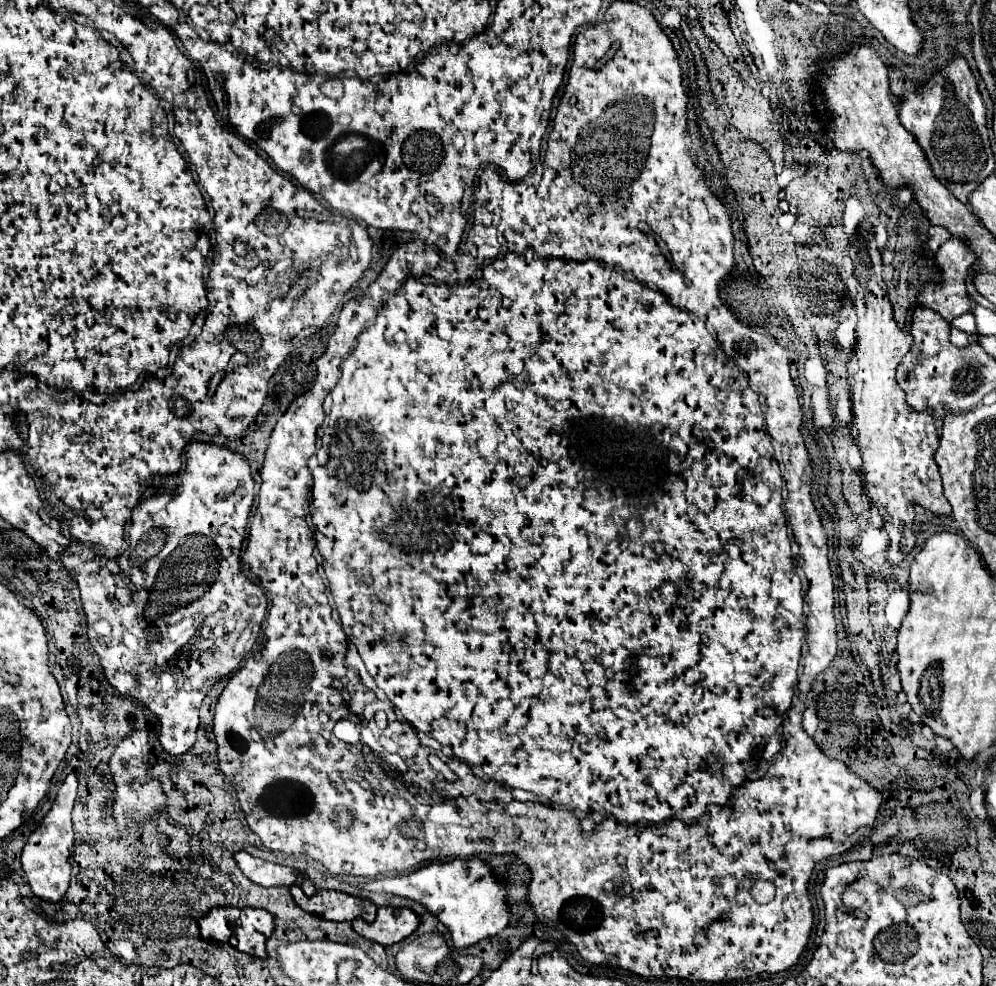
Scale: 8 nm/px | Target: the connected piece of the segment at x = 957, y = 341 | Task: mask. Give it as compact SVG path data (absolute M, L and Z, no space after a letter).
M951 327L950 328L950 341L957 347L966 347L972 344L979 343L980 336L977 334L975 336L968 335L963 331Z

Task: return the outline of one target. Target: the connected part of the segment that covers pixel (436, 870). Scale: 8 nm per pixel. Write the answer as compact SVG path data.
M478 858L468 860L448 860L434 862L424 866L408 876L392 876L392 878L376 878L366 884L360 884L362 890L392 894L410 898L422 904L430 914L442 922L452 936L456 948L468 948L478 944L484 938L492 938L500 934L508 926L508 906L504 898L504 882L500 882L486 862Z

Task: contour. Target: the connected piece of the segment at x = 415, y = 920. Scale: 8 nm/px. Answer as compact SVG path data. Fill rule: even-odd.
M378 908L376 920L366 924L364 920L352 922L352 930L370 942L380 942L382 946L392 946L408 938L420 924L420 918L408 908Z

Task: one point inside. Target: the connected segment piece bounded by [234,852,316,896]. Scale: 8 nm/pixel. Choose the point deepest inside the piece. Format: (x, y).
(267, 874)

